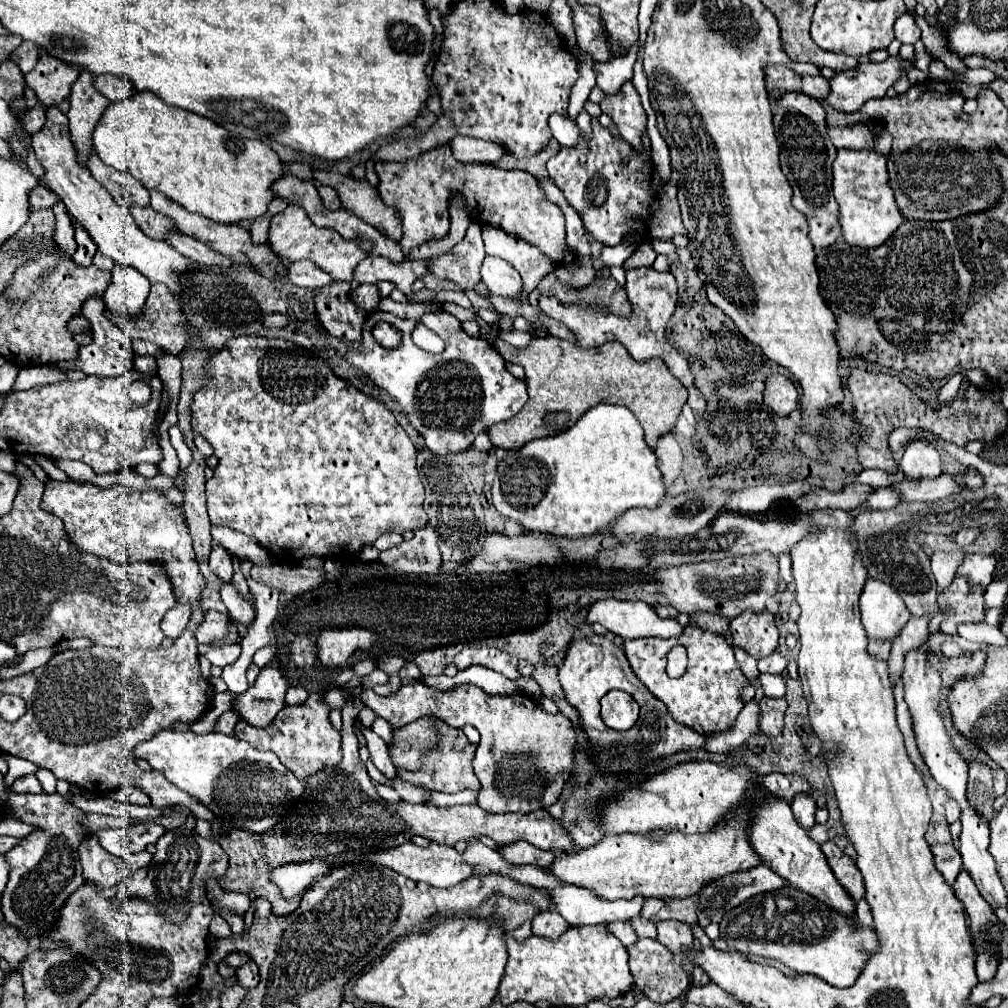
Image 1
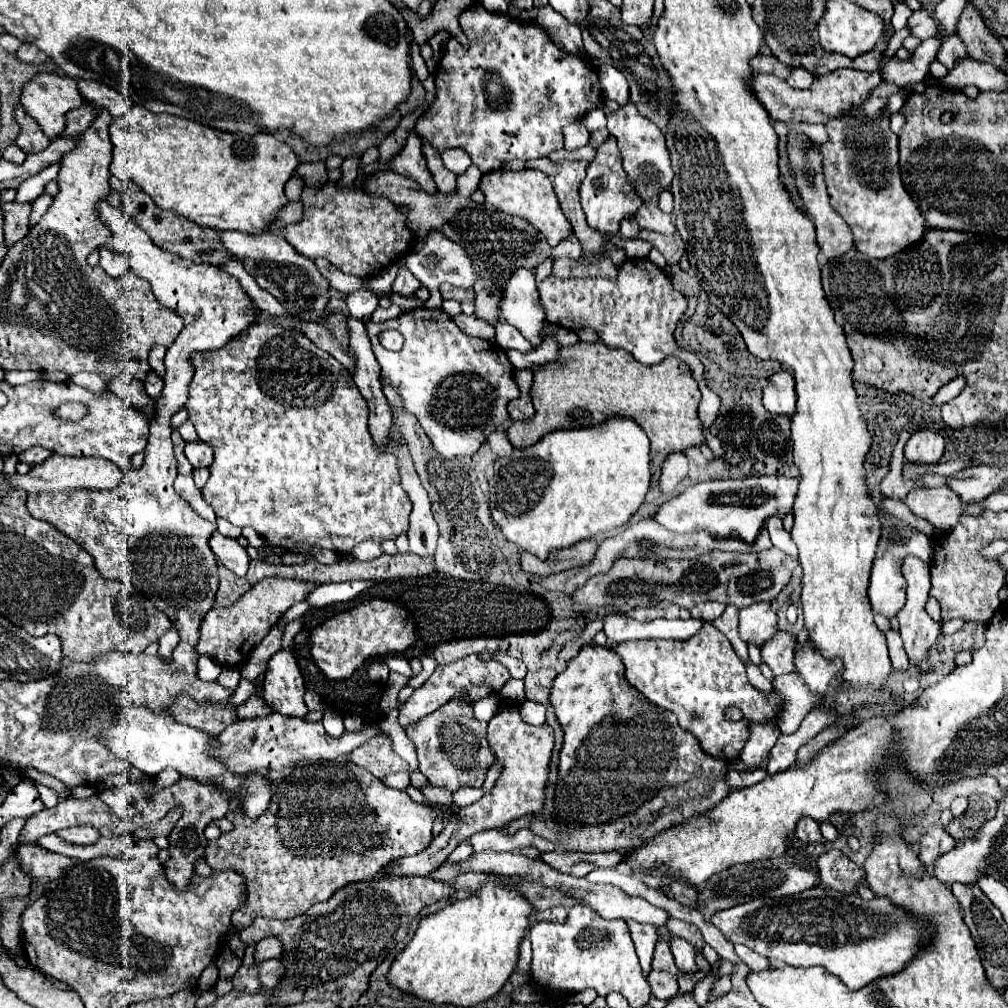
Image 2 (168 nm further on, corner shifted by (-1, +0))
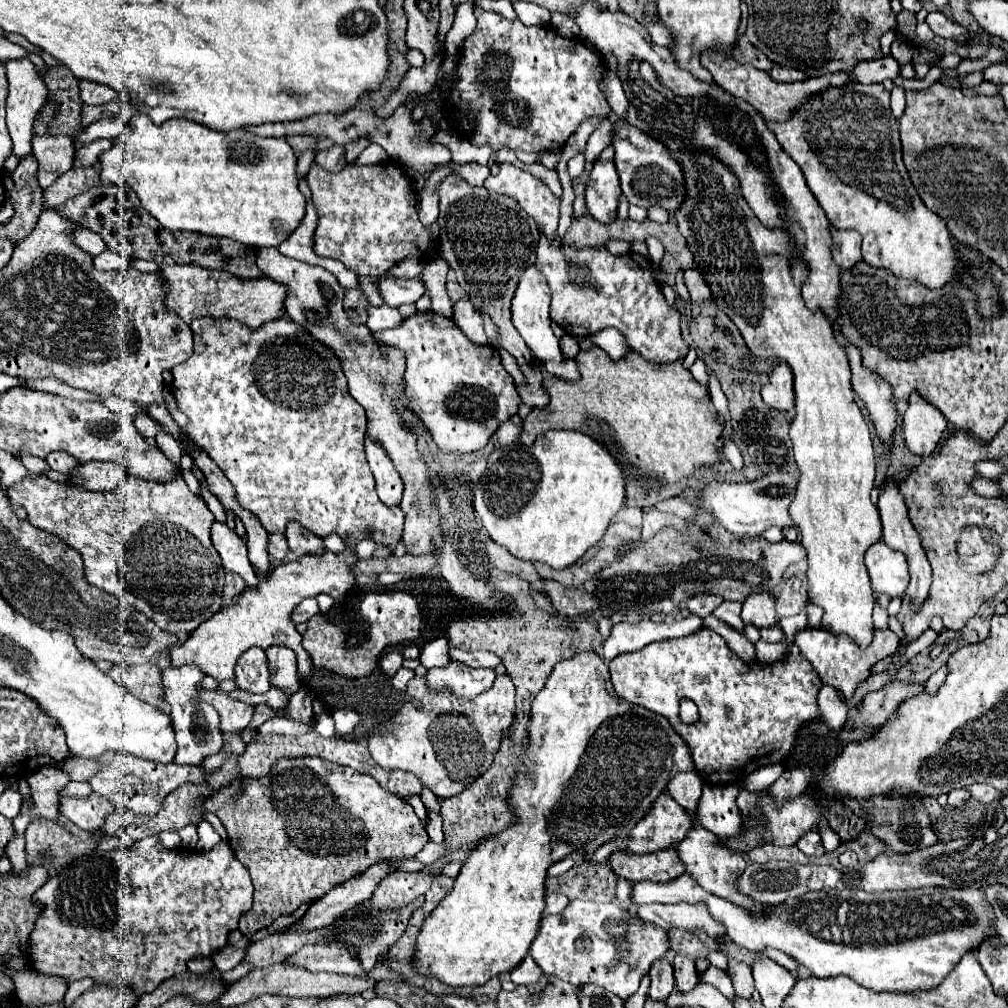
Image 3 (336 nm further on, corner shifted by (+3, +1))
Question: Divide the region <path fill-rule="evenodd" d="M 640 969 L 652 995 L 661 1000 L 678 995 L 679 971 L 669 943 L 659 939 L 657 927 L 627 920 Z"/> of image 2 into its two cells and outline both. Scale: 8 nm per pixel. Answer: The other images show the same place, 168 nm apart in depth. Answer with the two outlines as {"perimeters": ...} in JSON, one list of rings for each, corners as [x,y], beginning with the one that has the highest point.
{"perimeters":[[[[627,920],[627,925],[637,952],[640,969],[644,978],[648,979],[655,947],[659,942],[657,927],[638,923],[634,920]]],[[[659,939],[647,979],[652,995],[661,1000],[674,999],[679,991],[679,974],[669,943]]]]}

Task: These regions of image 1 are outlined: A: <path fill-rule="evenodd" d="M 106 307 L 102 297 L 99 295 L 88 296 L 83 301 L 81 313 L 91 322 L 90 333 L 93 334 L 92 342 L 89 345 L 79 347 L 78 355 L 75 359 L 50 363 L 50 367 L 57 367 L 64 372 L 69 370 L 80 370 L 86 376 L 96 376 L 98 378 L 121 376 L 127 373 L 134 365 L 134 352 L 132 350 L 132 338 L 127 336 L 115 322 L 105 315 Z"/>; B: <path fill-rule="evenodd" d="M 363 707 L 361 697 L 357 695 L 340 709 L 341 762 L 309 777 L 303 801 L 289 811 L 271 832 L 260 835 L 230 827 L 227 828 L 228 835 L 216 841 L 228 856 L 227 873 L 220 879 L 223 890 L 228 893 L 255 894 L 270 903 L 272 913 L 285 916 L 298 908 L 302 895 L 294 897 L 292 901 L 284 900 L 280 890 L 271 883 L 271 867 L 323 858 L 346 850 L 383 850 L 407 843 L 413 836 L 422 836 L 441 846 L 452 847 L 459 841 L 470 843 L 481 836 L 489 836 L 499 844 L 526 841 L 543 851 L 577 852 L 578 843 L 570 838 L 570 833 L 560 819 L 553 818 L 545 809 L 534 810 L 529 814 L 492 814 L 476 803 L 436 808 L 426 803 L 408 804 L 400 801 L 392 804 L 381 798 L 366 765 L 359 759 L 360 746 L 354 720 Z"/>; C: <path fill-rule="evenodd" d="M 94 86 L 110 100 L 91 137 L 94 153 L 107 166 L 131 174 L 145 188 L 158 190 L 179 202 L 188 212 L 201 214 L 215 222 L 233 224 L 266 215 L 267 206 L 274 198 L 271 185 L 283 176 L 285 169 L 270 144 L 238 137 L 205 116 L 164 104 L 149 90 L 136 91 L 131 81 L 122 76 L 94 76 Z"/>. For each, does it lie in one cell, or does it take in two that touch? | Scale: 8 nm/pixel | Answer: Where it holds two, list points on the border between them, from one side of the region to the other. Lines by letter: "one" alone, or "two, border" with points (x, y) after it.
A: one
B: one
C: two, border (136, 91), (120, 101), (110, 103)

